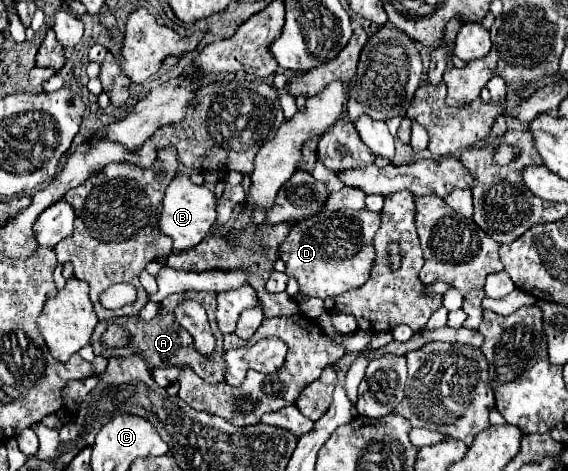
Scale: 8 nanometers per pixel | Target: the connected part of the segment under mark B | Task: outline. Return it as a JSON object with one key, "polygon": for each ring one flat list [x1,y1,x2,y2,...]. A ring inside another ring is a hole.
{"polygon":[[186,174,176,176,166,188,164,206,160,214,160,232,174,240,176,250,188,250,200,244,216,222,216,196,208,186,196,186,188,180]]}

